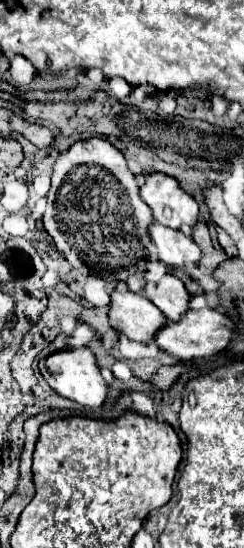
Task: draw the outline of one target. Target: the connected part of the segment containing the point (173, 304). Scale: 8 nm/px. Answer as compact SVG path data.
M166 274L160 282L148 282L144 288L148 300L158 306L170 322L178 322L190 310L190 294L180 278Z

